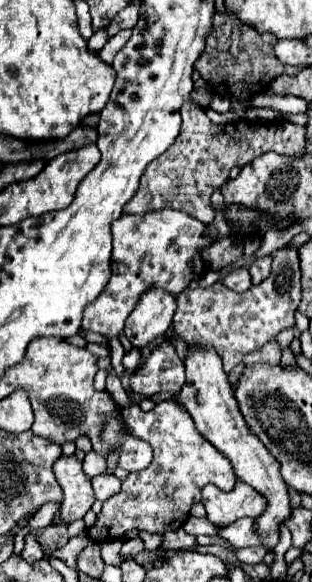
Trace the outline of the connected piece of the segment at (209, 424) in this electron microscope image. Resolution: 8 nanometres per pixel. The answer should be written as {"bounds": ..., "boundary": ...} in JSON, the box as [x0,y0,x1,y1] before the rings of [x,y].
{"bounds":[178,349,292,549],"boundary":[[[186,349],[184,365],[186,383],[178,395],[178,401],[182,401],[184,409],[190,413],[200,435],[206,437],[218,451],[222,451],[230,459],[236,477],[254,487],[266,499],[266,509],[254,521],[254,531],[258,533],[258,537],[262,537],[262,545],[266,549],[274,549],[278,543],[280,525],[292,513],[288,487],[278,473],[278,461],[274,461],[274,457],[270,457],[270,451],[258,441],[254,433],[250,433],[250,427],[246,425],[238,409],[234,391],[230,387],[228,375],[222,369],[222,359],[218,357],[218,353],[214,353],[214,349]]]}

